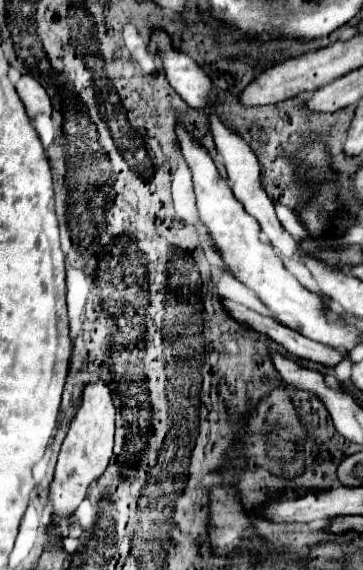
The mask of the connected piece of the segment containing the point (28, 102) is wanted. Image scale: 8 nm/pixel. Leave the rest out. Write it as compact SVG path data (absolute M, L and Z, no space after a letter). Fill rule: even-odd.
M28 73L22 75L20 81L16 83L16 91L18 91L18 95L20 95L20 99L22 99L30 117L34 117L40 111L46 111L46 113L52 111L50 97L48 97L46 89L32 75L28 75Z

